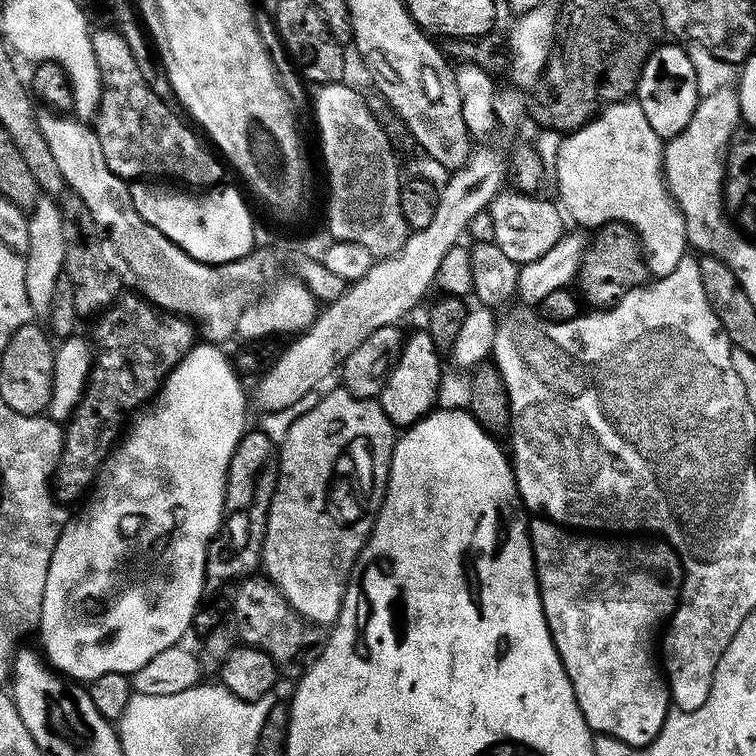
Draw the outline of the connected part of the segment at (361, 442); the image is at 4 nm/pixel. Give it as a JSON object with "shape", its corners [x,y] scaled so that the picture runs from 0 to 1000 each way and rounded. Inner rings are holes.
{"shape":[[[446,511],[440,519],[434,519],[419,528],[418,536],[405,542],[392,553],[392,557],[378,569],[378,579],[368,589],[368,628],[365,632],[365,647],[357,664],[354,676],[354,694],[349,708],[349,726],[344,734],[347,742],[347,757],[353,766],[358,767],[370,784],[381,794],[382,802],[413,825],[438,828],[444,824],[447,812],[452,807],[455,782],[460,779],[460,770],[466,753],[471,749],[471,741],[481,718],[487,716],[487,708],[497,694],[497,679],[501,677],[508,653],[513,648],[513,623],[519,615],[519,598],[524,594],[526,567],[516,558],[516,553],[505,542],[505,537],[492,526],[478,526],[470,524],[454,511]]]}

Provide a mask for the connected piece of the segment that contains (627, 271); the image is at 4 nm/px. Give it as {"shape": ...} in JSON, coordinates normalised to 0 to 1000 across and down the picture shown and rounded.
{"shape":[[[810,291],[795,298],[794,310],[794,317],[779,324],[771,339],[762,376],[774,403],[798,410],[815,403],[832,384],[854,376],[860,361],[841,310],[831,296]]]}

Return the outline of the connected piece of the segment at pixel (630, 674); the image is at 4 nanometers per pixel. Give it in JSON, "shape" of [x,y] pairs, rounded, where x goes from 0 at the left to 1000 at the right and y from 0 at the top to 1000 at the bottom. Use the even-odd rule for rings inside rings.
{"shape":[[[704,685],[704,687],[700,687],[700,689],[698,689],[698,710],[700,710],[700,712],[701,712],[701,717],[702,717],[702,718],[704,718],[704,741],[705,741],[705,743],[706,743],[706,745],[709,745],[709,774],[712,774],[712,775],[713,775],[713,776],[714,776],[714,795],[716,795],[716,796],[717,796],[717,807],[718,807],[718,808],[720,808],[720,816],[721,816],[721,817],[722,817],[722,823],[724,823],[724,824],[725,824],[725,832],[726,832],[726,833],[728,833],[728,839],[729,839],[729,840],[730,840],[730,848],[731,848],[731,849],[733,849],[733,854],[734,854],[734,856],[735,856],[735,858],[737,858],[737,860],[738,860],[738,865],[739,865],[739,866],[741,866],[741,873],[742,873],[742,876],[745,876],[745,878],[746,878],[746,885],[747,885],[747,886],[749,886],[749,892],[750,892],[750,893],[751,893],[751,896],[753,896],[753,897],[754,897],[754,902],[755,902],[755,903],[757,903],[757,906],[758,906],[758,907],[759,907],[759,918],[761,918],[761,919],[762,919],[762,922],[763,922],[763,923],[765,923],[765,934],[766,934],[766,935],[767,935],[767,938],[769,938],[769,939],[770,939],[770,944],[771,944],[771,946],[772,946],[772,948],[774,948],[774,950],[775,950],[775,955],[776,955],[776,956],[778,956],[778,962],[779,962],[779,963],[782,963],[782,964],[783,964],[783,967],[784,967],[784,970],[788,970],[788,971],[792,971],[792,972],[796,972],[796,974],[811,974],[811,975],[812,975],[812,976],[817,976],[817,978],[819,978],[819,979],[821,979],[821,980],[823,980],[823,981],[828,981],[828,983],[829,983],[829,984],[832,984],[832,987],[835,987],[835,989],[852,989],[852,988],[853,988],[853,987],[856,987],[856,985],[857,985],[857,984],[858,984],[858,981],[861,981],[861,980],[862,980],[862,979],[864,979],[864,978],[865,978],[865,975],[866,975],[866,974],[869,974],[869,972],[870,972],[870,971],[872,971],[872,970],[873,970],[873,967],[874,967],[874,966],[876,966],[876,960],[877,960],[877,959],[878,959],[878,952],[880,952],[880,951],[881,951],[881,948],[884,948],[884,943],[885,943],[885,940],[886,940],[886,917],[885,917],[885,914],[884,914],[884,902],[882,902],[882,898],[880,898],[880,896],[878,896],[878,894],[877,894],[877,893],[876,893],[876,884],[874,884],[874,880],[873,880],[873,878],[872,878],[872,877],[870,877],[870,868],[869,868],[869,864],[868,864],[868,868],[866,868],[866,865],[865,865],[865,864],[862,864],[862,845],[865,845],[865,844],[866,844],[866,841],[868,841],[868,829],[870,829],[870,828],[872,828],[872,825],[873,825],[873,824],[874,824],[874,825],[873,825],[873,829],[874,829],[874,827],[877,827],[877,825],[878,825],[878,824],[880,824],[880,821],[882,821],[882,820],[884,820],[884,819],[885,819],[885,816],[888,816],[888,813],[889,813],[889,811],[890,811],[890,810],[893,810],[893,808],[894,808],[894,800],[896,800],[896,799],[898,799],[898,796],[899,796],[899,775],[901,775],[901,767],[902,767],[902,762],[901,762],[901,758],[899,758],[899,757],[898,757],[898,755],[894,755],[894,753],[898,753],[898,751],[899,751],[899,737],[898,737],[898,735],[896,735],[896,734],[894,734],[894,730],[893,730],[893,729],[892,729],[892,728],[890,728],[890,726],[889,726],[889,725],[888,725],[888,724],[886,724],[886,721],[884,721],[884,720],[882,720],[882,718],[881,718],[881,717],[874,717],[874,716],[873,716],[873,714],[872,714],[872,713],[868,713],[868,712],[862,712],[862,713],[857,713],[857,712],[800,712],[800,710],[799,710],[799,709],[798,709],[798,708],[794,708],[794,706],[762,706],[762,708],[767,708],[767,709],[755,709],[755,706],[754,706],[754,705],[751,705],[751,704],[755,704],[755,702],[753,702],[753,700],[751,700],[751,698],[750,698],[750,697],[746,697],[746,696],[742,696],[742,694],[738,694],[738,693],[735,693],[735,692],[733,692],[733,690],[731,690],[731,688],[726,688],[726,687],[724,687],[724,685]],[[820,746],[832,746],[832,749],[833,749],[833,750],[836,750],[836,751],[841,751],[841,757],[843,757],[843,759],[844,759],[844,761],[847,761],[847,762],[852,762],[852,761],[854,761],[854,759],[856,759],[856,757],[857,757],[857,751],[862,751],[862,757],[864,757],[864,759],[865,759],[865,761],[868,761],[868,762],[873,762],[873,761],[876,761],[876,759],[877,759],[877,757],[884,757],[884,755],[886,755],[886,754],[888,754],[888,751],[892,751],[892,754],[893,754],[893,755],[894,755],[894,757],[889,757],[889,758],[886,758],[886,759],[885,759],[885,762],[884,762],[884,767],[873,767],[873,769],[870,769],[870,770],[869,770],[869,772],[868,772],[868,778],[869,778],[869,780],[870,780],[870,782],[873,782],[873,783],[878,783],[878,790],[876,790],[876,791],[874,791],[874,794],[866,794],[866,791],[865,791],[865,790],[862,790],[862,788],[847,788],[847,783],[857,783],[857,782],[860,782],[860,780],[861,780],[861,778],[862,778],[862,772],[861,772],[861,770],[860,770],[860,769],[857,769],[857,767],[820,767]]]}

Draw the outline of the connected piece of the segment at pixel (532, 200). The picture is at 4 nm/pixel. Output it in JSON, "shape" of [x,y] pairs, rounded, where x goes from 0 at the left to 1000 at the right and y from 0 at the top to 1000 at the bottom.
{"shape":[[[663,251],[651,265],[648,279],[653,296],[653,321],[661,327],[664,336],[669,336],[669,341],[675,341],[681,349],[689,352],[696,348],[706,347],[709,341],[717,340],[741,315],[749,308],[746,291],[749,286],[745,279],[734,269],[729,270],[725,265],[713,265],[713,258],[700,257],[687,251]]]}

